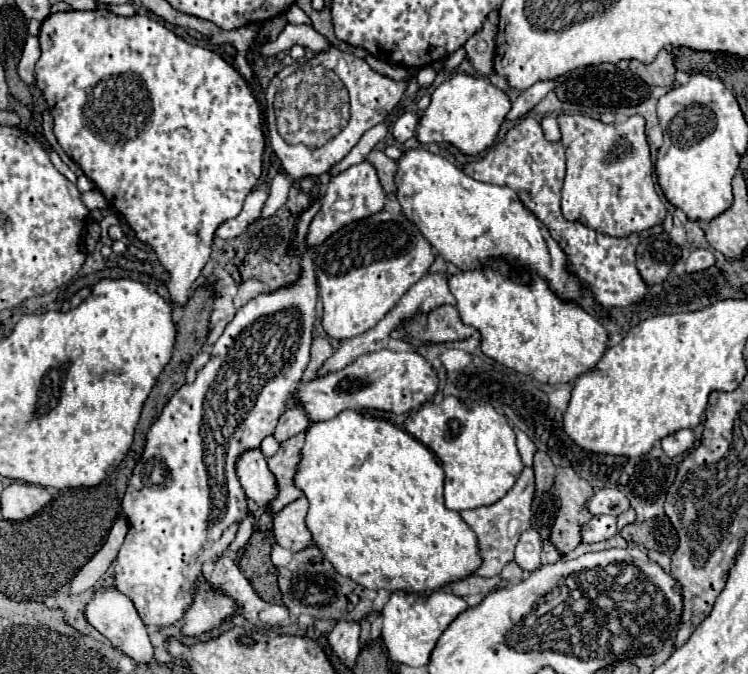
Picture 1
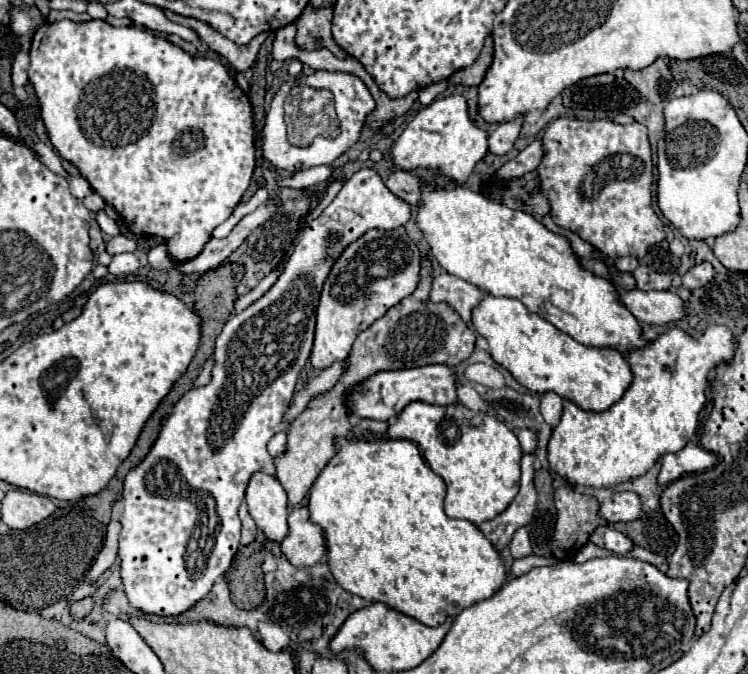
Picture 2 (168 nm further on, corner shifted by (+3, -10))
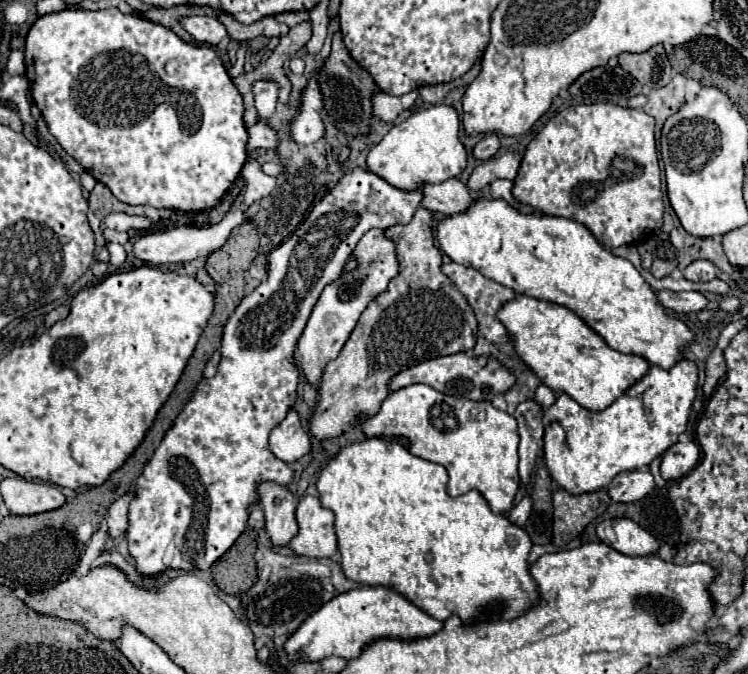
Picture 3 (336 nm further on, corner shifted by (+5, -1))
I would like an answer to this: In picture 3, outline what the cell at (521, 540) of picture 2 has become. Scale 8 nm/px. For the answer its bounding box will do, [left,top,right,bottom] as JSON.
[509,495,531,527]

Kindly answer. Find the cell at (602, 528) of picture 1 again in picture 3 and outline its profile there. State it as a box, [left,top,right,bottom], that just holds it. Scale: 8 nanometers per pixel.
[597,519,659,555]

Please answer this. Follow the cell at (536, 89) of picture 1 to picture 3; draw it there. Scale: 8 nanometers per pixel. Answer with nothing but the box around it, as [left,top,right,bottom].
[473,131,501,161]

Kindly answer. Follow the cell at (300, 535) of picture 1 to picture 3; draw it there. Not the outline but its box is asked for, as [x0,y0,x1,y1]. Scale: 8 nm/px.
[289,495,337,557]

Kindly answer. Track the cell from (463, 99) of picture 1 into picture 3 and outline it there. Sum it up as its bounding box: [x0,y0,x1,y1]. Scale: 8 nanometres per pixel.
[367,105,467,189]

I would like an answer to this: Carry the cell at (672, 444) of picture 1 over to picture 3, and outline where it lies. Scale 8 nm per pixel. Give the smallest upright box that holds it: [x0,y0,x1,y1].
[661,441,699,481]

